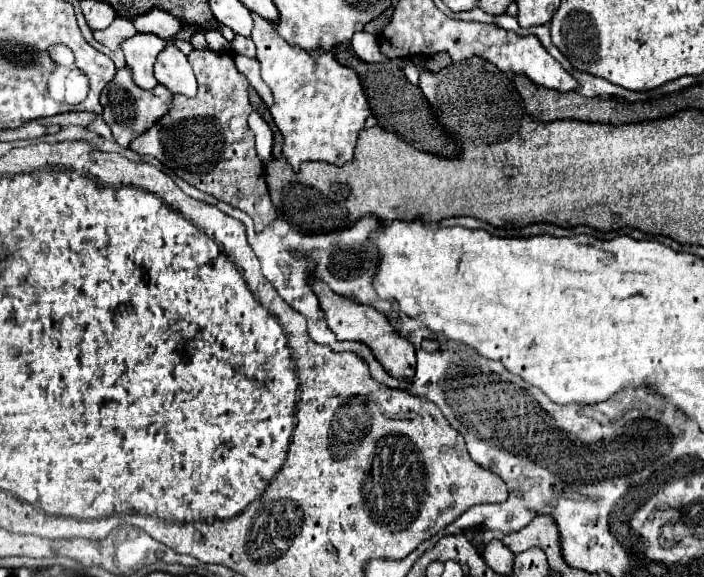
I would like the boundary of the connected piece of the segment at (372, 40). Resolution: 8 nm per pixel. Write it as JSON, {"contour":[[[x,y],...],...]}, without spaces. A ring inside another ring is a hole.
{"contour":[[[356,32],[350,40],[352,50],[364,60],[364,62],[386,62],[388,58],[380,52],[380,42],[374,34],[368,32]]]}

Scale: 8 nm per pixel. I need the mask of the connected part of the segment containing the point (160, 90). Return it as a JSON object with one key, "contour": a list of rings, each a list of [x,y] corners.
{"contour":[[[122,68],[116,72],[110,86],[106,86],[106,90],[102,92],[102,98],[100,98],[100,102],[104,106],[102,118],[110,126],[114,140],[122,148],[128,148],[134,138],[138,138],[140,134],[150,130],[154,126],[154,122],[158,122],[170,110],[172,96],[174,94],[170,90],[166,90],[166,86],[156,86],[152,92],[140,90],[138,86],[134,86],[134,80],[130,78],[130,70]]]}

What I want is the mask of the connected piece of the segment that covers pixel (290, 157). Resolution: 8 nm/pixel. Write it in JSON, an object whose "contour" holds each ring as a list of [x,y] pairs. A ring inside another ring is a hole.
{"contour":[[[252,14],[254,28],[252,38],[258,48],[258,62],[262,66],[262,80],[270,86],[274,94],[274,104],[270,108],[270,114],[274,118],[274,124],[278,126],[282,138],[284,138],[284,158],[292,166],[294,172],[300,170],[300,164],[306,160],[324,160],[330,164],[346,164],[352,160],[352,152],[356,146],[358,132],[364,128],[366,118],[370,116],[368,102],[364,98],[364,90],[360,86],[358,74],[352,68],[346,68],[336,62],[334,50],[320,52],[318,58],[310,56],[304,50],[298,50],[296,46],[290,46],[264,18],[258,18],[258,14]]]}

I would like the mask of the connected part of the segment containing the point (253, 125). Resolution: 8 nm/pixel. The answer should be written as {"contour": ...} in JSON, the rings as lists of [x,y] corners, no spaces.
{"contour":[[[258,112],[250,114],[250,130],[256,136],[256,152],[258,152],[260,160],[268,162],[270,154],[272,154],[272,130],[268,124],[264,124],[264,120],[260,118]]]}

